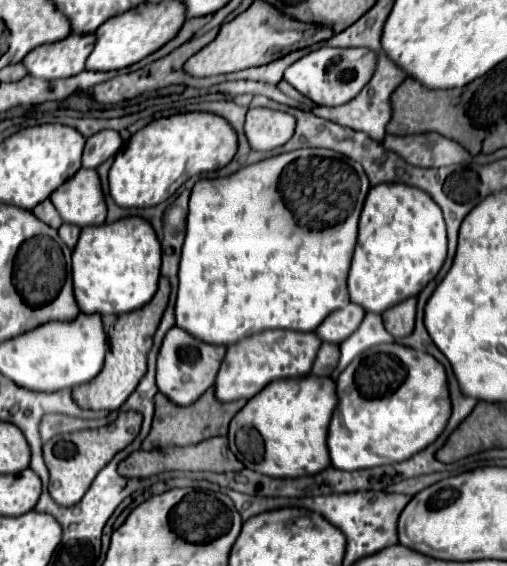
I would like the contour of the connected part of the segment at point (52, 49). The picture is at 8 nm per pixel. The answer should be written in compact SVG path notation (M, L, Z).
M70 34L58 44L44 44L42 48L34 48L34 52L30 52L30 56L26 56L26 60L22 62L28 68L28 74L44 80L76 76L84 70L86 58L92 52L94 42L94 34Z

